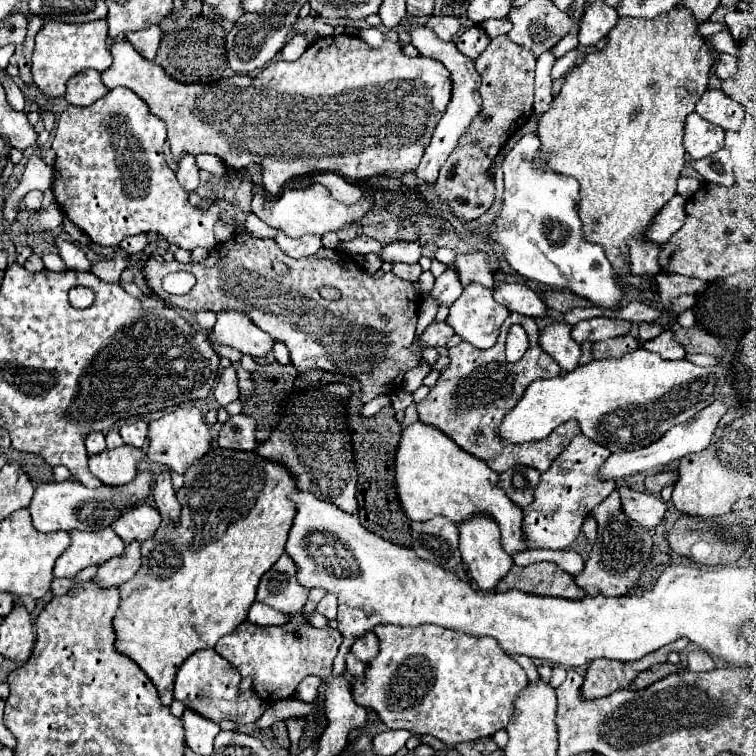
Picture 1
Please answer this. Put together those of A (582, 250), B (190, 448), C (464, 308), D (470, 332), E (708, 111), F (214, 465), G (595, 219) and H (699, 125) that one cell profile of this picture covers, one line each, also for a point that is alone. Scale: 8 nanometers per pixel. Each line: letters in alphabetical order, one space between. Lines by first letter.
A
B
C D
E
F
G
H

